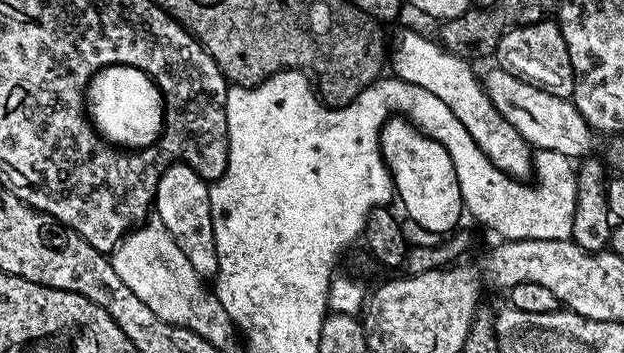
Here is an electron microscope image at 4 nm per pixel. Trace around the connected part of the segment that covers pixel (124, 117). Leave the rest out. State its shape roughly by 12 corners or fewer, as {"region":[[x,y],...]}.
{"region":[[141,69],[90,76],[85,115],[108,144],[147,149],[163,95]]}

